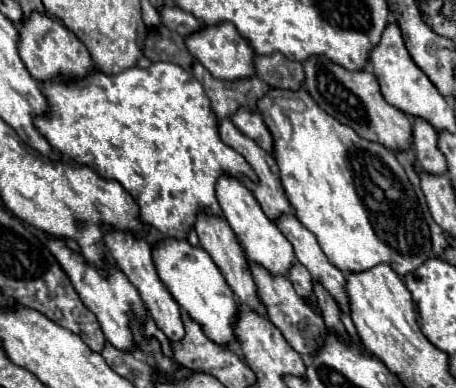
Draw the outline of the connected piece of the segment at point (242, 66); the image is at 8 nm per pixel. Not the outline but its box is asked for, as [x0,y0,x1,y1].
[186,23,256,81]

